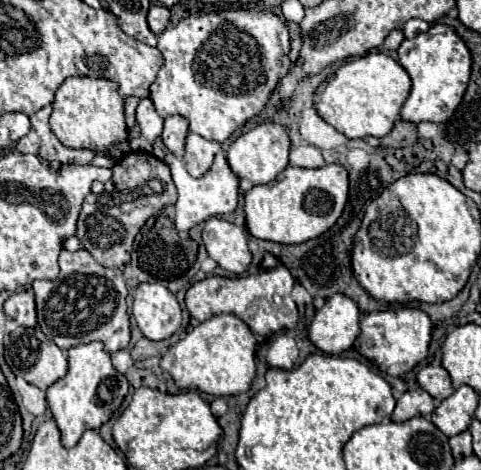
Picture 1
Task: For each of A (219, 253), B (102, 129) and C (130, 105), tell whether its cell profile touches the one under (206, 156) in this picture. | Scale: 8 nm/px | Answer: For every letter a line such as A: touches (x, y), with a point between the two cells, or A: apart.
A: apart
B: apart
C: apart

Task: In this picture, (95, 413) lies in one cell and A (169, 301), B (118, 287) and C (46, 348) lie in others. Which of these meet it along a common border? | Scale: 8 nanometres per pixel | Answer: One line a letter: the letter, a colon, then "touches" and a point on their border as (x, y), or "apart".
A: apart
B: touches (92, 341)
C: touches (64, 375)

